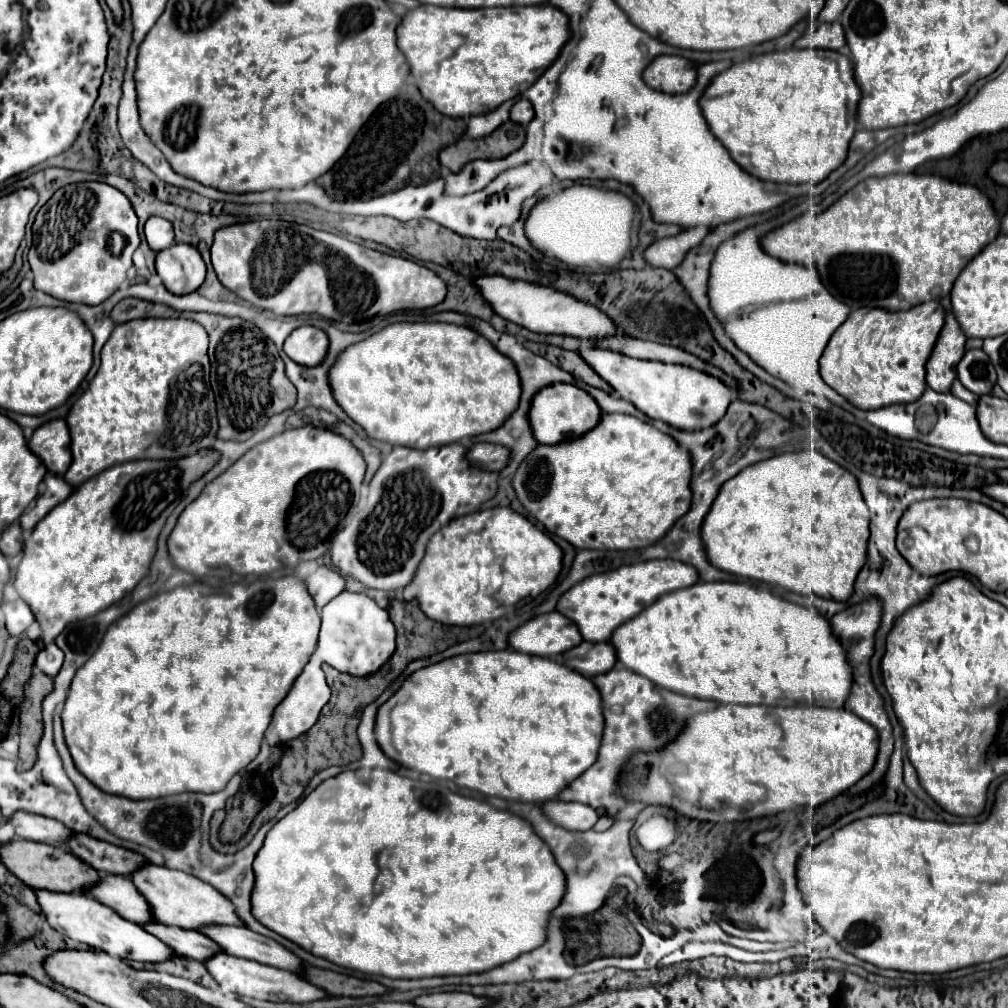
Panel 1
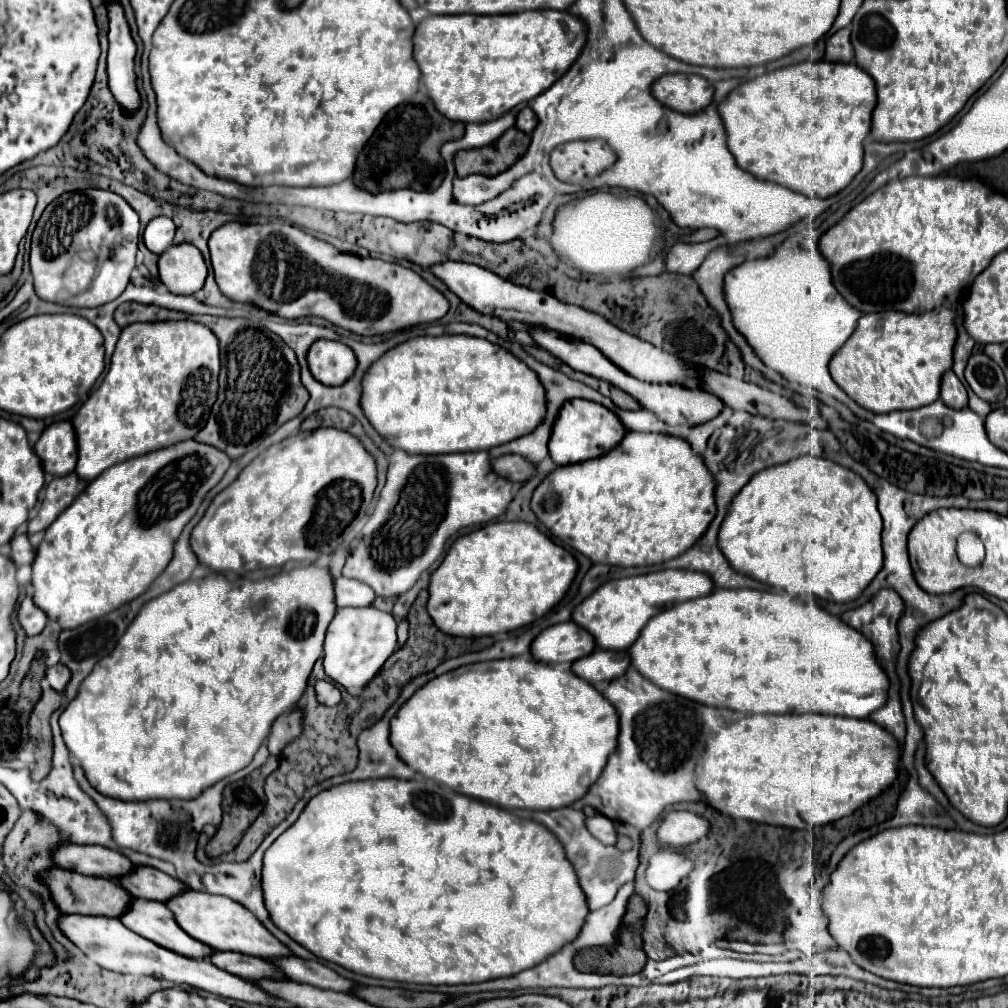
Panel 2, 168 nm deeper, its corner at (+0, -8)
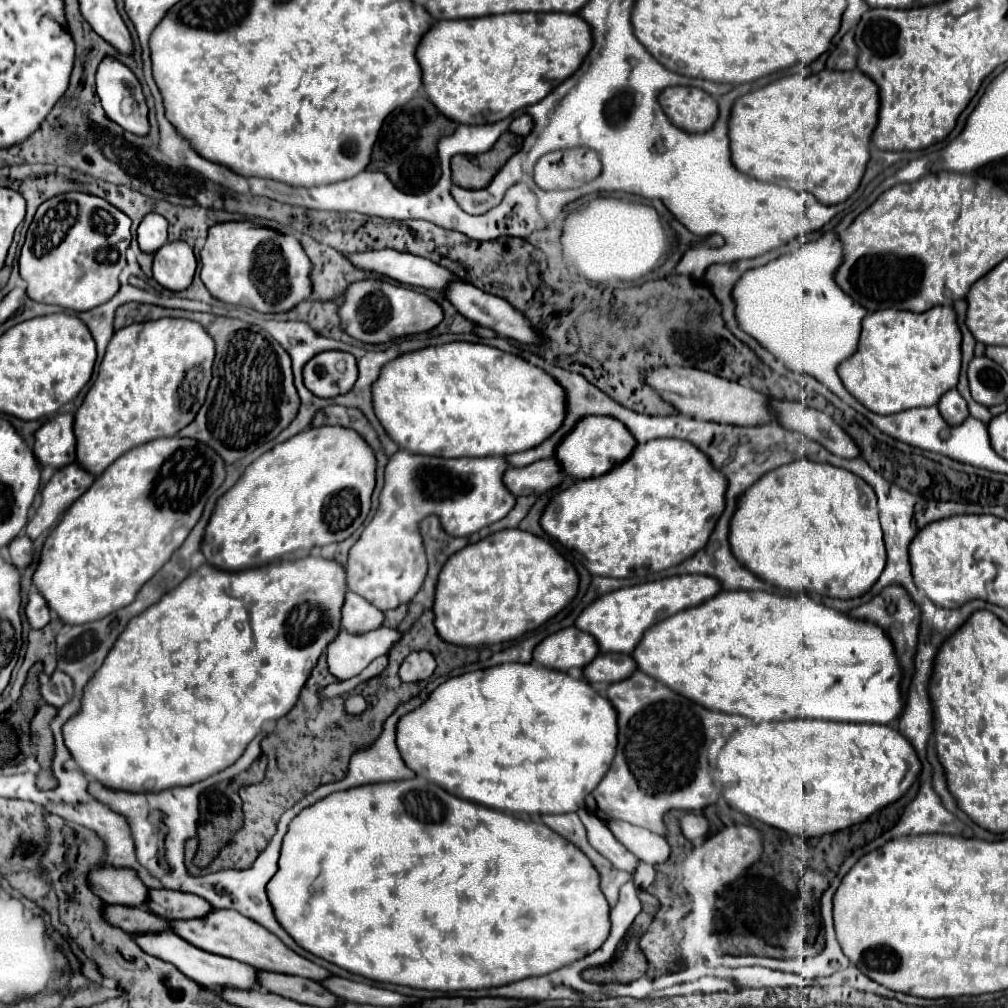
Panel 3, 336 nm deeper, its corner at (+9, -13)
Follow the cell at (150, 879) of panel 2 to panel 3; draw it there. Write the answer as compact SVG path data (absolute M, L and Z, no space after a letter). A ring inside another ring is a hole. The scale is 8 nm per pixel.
M148 889L150 901L146 901L146 907L162 917L164 921L170 919L196 919L204 917L212 911L208 901L202 901L202 897L182 891L168 891L168 889Z

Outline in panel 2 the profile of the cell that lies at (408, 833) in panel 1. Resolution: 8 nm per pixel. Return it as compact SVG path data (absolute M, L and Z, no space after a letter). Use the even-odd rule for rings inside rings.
M379 778L379 780L359 780L333 786L329 790L313 796L297 822L287 828L265 852L263 860L263 896L271 920L295 942L311 950L315 956L335 962L351 972L395 980L411 984L475 984L485 980L495 980L503 976L513 976L527 968L533 968L547 960L551 954L559 952L565 944L573 942L589 914L587 896L579 888L579 880L573 864L567 860L563 844L557 836L535 820L517 818L511 812L467 798L449 790L447 786L421 780L401 780L401 778Z

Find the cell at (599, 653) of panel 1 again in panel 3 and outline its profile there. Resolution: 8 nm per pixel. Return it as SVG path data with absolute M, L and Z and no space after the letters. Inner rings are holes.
M600 653L590 665L582 669L588 683L616 683L630 677L636 671L636 663L626 653Z

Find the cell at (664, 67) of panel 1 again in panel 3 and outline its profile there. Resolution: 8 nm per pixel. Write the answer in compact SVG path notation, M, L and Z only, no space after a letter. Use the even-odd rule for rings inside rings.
M666 87L658 103L678 129L692 133L708 131L718 117L716 99L698 87Z

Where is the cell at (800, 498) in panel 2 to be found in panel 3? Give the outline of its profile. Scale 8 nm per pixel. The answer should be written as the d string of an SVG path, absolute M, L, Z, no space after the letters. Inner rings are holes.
M798 459L762 475L742 493L742 501L738 501L738 509L730 519L730 547L734 557L758 579L778 589L816 593L834 599L860 597L878 581L886 565L874 489L846 469L808 459Z

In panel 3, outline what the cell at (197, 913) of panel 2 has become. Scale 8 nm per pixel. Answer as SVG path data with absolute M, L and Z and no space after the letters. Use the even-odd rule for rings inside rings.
M214 909L214 913L208 913L206 917L200 917L198 921L170 921L170 925L174 925L174 933L178 937L186 939L188 943L196 945L198 949L210 951L214 955L238 959L238 961L248 963L248 965L262 969L262 971L298 975L298 977L306 977L312 981L322 981L322 979L330 977L330 973L326 969L322 969L320 965L296 955L276 935L272 935L270 931L266 931L256 921L252 921L252 919L240 915L238 911L232 911L232 909Z

